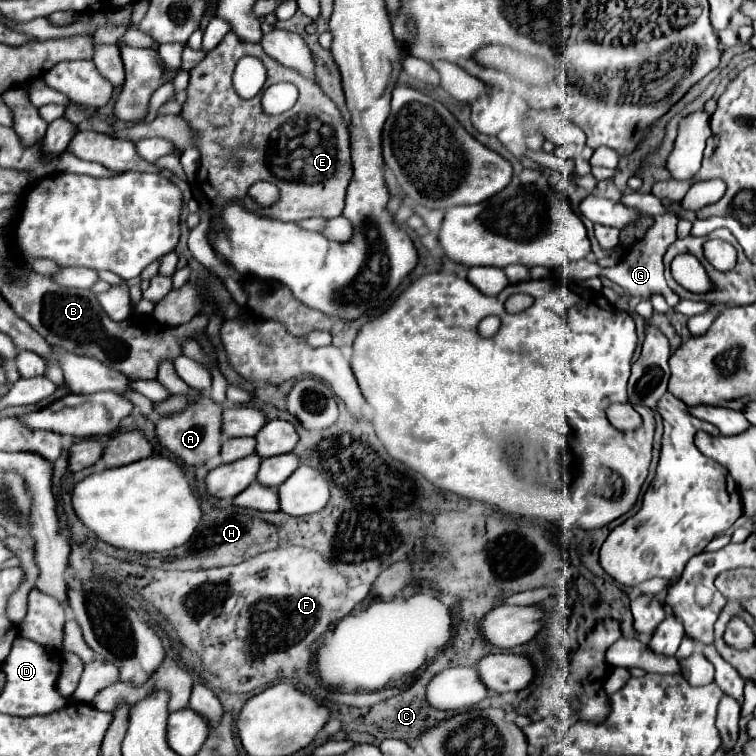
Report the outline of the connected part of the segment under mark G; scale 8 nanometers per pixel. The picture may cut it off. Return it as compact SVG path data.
M668 213L668 215L654 215L654 225L644 233L644 237L640 241L636 241L634 245L630 245L630 255L626 259L620 259L620 263L616 263L614 267L608 269L600 269L600 273L604 277L608 277L610 281L618 283L626 295L618 297L616 307L618 309L626 309L628 311L628 303L632 297L638 299L650 299L652 295L662 295L666 299L666 303L670 307L676 307L680 303L680 297L668 287L666 279L664 279L664 253L668 249L668 245L676 239L676 215Z

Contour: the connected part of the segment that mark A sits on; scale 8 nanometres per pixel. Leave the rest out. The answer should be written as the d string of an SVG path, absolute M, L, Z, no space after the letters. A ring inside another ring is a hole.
M198 397L198 401L190 405L186 411L170 417L160 417L155 431L158 443L166 451L176 455L184 465L194 467L198 463L206 463L210 457L220 453L222 445L220 423L222 423L222 405L214 403L210 397Z

